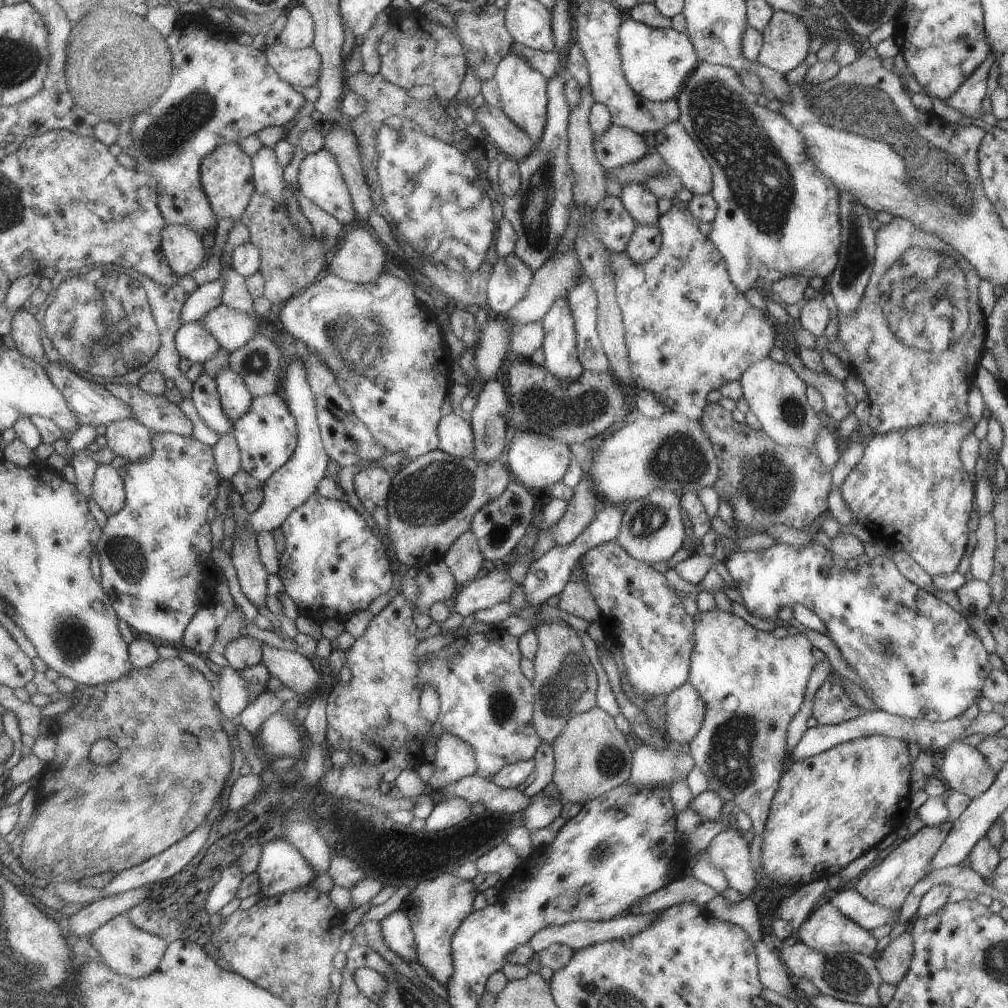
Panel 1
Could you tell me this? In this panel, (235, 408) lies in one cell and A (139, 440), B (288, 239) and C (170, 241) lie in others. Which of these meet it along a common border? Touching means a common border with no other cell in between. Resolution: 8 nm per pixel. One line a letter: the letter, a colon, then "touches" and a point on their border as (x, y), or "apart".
A: apart
B: apart
C: apart

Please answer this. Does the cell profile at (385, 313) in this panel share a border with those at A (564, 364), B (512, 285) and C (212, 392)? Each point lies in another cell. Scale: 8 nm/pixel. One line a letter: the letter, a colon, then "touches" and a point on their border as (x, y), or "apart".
A: apart
B: apart
C: apart

